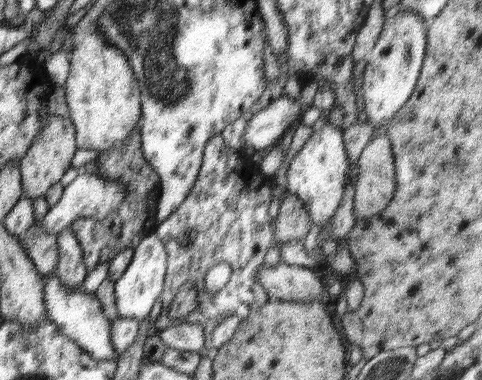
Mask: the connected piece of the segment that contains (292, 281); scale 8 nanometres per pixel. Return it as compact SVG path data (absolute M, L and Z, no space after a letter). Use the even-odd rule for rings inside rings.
M280 261L273 268L266 268L262 263L258 269L258 280L263 284L269 297L285 301L304 301L305 303L318 298L326 298L325 295L322 295L324 287L323 283L320 282L320 277L317 276L316 272L303 266L289 265Z

